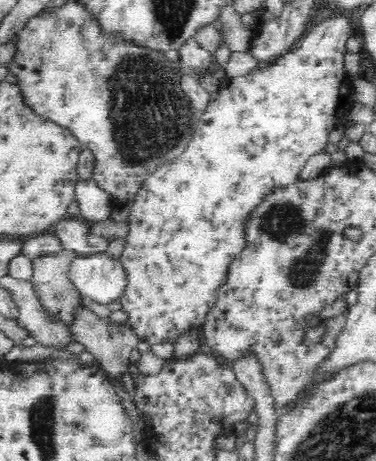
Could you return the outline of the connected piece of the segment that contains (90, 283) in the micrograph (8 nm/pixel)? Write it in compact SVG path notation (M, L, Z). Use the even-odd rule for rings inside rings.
M107 252L92 256L77 256L69 265L69 280L85 301L110 304L119 299L125 286L125 273L118 259L113 259Z

